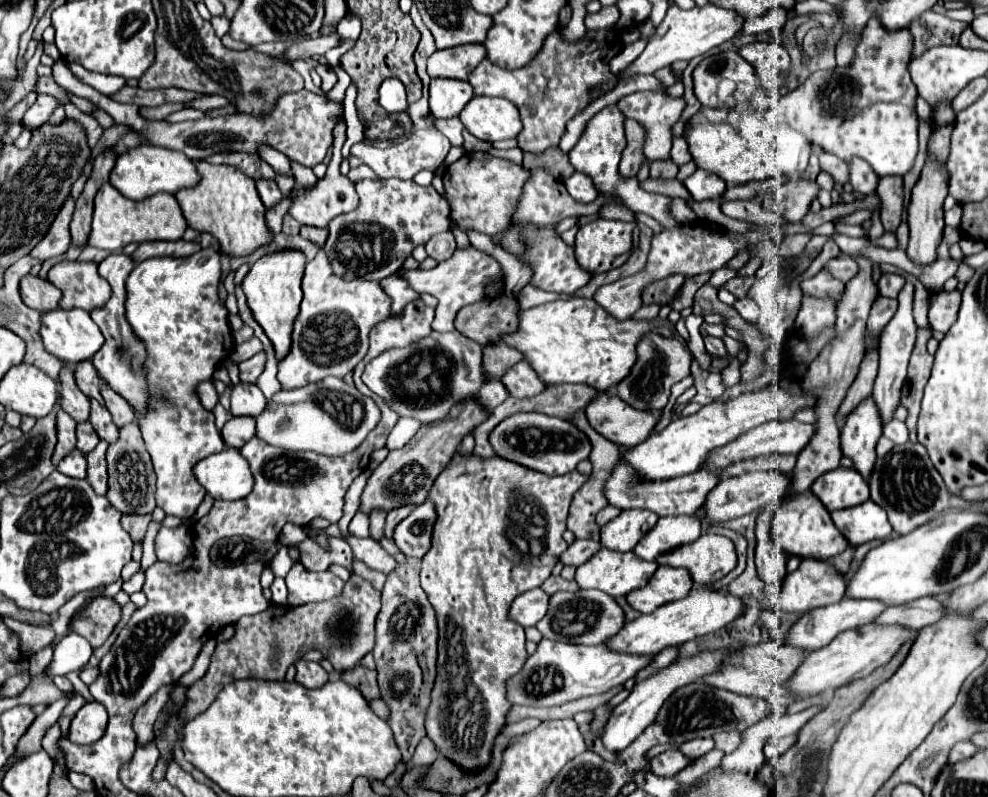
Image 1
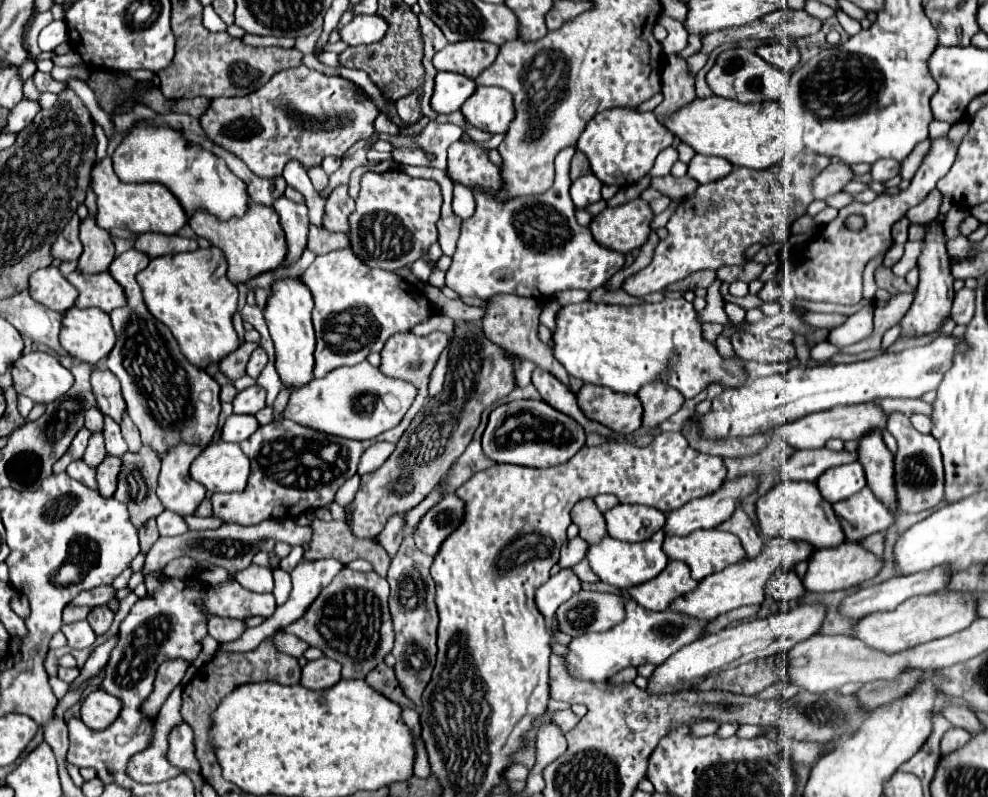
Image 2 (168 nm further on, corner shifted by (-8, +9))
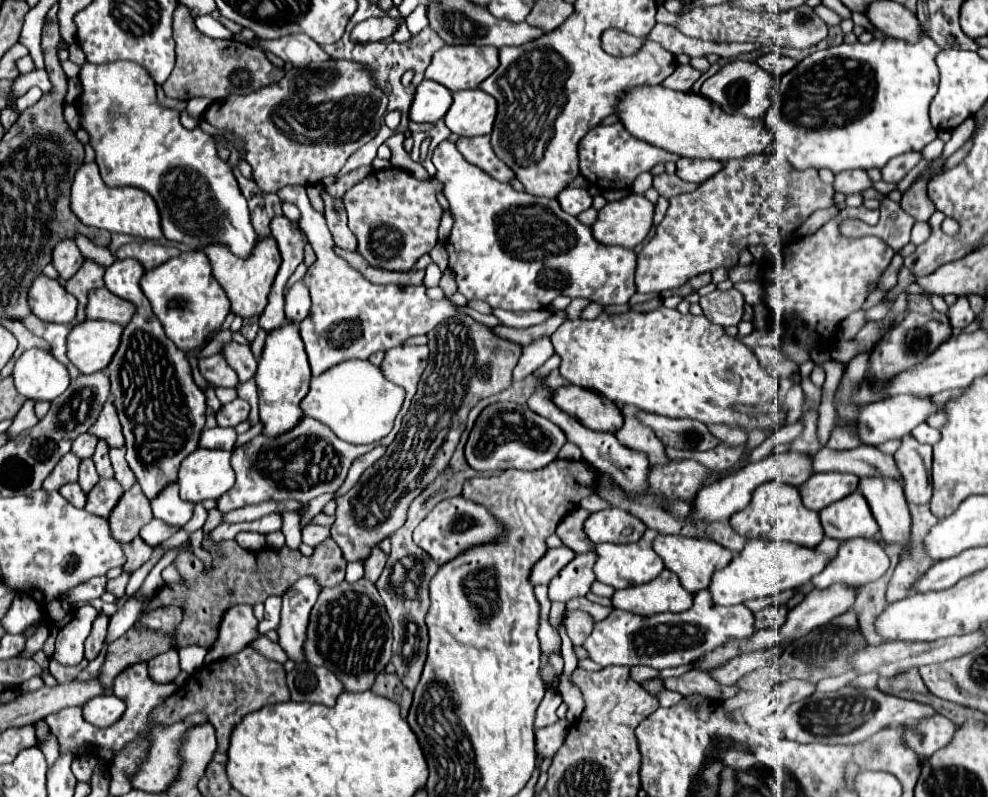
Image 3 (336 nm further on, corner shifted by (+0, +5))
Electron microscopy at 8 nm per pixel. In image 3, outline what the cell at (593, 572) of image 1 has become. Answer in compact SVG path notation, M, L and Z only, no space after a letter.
M646 530L644 536L634 544L596 544L594 546L594 552L598 554L598 560L594 564L596 580L600 580L602 584L608 584L616 590L646 584L646 582L654 580L664 570L664 564L660 562L658 554L652 550L652 542L656 536L658 536L656 530Z

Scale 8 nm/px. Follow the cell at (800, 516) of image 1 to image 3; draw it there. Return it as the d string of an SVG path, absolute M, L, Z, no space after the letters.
M766 482L758 486L758 490L752 494L750 504L744 510L732 514L730 524L738 534L742 534L748 540L750 538L786 540L786 542L796 542L800 546L814 548L824 538L824 530L822 530L818 512L812 512L802 504L800 488L792 484L780 484L780 482Z

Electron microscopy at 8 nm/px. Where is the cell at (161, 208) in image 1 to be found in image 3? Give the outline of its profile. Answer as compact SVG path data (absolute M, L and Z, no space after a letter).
M96 162L82 164L80 170L76 172L70 202L72 202L74 214L86 226L96 226L108 232L140 236L146 240L158 240L164 236L162 226L160 226L160 212L154 198L148 192L134 186L124 186L124 188L106 186L104 180L100 178L100 170Z

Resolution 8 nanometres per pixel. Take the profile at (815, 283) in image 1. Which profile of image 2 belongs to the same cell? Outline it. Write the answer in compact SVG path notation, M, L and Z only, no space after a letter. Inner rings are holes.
M938 138L932 140L932 150L930 154L924 158L920 170L916 172L916 176L912 178L908 190L902 190L896 196L878 196L874 202L870 204L862 204L862 202L852 202L848 206L844 206L838 216L824 224L824 228L820 230L818 236L814 236L804 250L800 252L800 264L796 266L796 278L792 278L796 296L800 300L812 300L812 302L832 302L832 304L858 304L862 300L862 272L864 266L880 256L886 254L894 240L890 234L890 228L894 222L898 222L902 216L906 216L906 212L920 204L928 192L932 188L936 188L938 180L944 178L944 174L948 174L950 166L954 164L956 158L956 148L948 142L948 138ZM850 214L862 214L866 218L866 228L860 232L850 232L844 228L844 220Z

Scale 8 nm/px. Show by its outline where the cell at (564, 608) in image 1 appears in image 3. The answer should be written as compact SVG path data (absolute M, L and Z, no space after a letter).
M566 610L562 622L572 644L584 644L588 634L594 630L594 620L588 616L588 612L582 610Z

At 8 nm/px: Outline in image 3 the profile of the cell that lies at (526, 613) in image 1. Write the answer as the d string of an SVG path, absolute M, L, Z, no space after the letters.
M594 550L586 554L578 554L560 574L556 574L548 584L548 600L550 602L568 602L576 596L586 596L590 592L590 584L594 582L592 566L596 562Z

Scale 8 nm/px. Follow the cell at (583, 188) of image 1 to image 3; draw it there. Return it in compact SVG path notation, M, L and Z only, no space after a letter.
M568 186L568 188L564 188L558 194L556 200L560 202L562 210L568 212L568 214L572 214L572 216L578 216L580 212L584 212L584 210L588 210L592 206L592 196L584 188L572 188L572 186Z

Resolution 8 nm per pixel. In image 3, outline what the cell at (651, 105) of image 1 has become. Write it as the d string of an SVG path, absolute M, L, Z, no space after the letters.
M642 172L642 174L636 178L636 182L632 184L632 190L634 190L636 194L644 194L650 186L652 186L652 172Z

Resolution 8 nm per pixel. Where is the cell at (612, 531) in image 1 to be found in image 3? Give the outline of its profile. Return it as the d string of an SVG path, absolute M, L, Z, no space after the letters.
M616 506L590 514L584 524L586 524L584 532L594 544L598 542L614 542L614 544L636 542L642 538L644 530L648 530L644 528L644 522L640 518Z

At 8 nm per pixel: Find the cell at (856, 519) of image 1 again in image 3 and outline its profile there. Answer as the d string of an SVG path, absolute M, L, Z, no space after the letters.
M860 492L820 510L820 520L826 536L840 542L850 538L874 538L874 534L878 534L878 524Z

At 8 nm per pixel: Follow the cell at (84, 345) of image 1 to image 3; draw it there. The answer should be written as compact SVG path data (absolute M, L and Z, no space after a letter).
M86 320L74 324L72 332L68 334L66 354L82 374L104 370L120 344L120 334L122 326L114 322Z

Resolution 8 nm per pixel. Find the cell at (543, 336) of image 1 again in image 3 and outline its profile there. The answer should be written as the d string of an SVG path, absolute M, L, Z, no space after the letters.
M666 306L652 312L602 312L594 320L564 320L564 324L552 334L552 344L554 352L560 356L558 370L570 384L594 390L612 402L634 404L644 412L664 414L670 418L694 418L704 424L726 422L746 432L754 428L780 428L784 424L786 414L776 414L776 418L744 418L744 414L732 410L732 404L756 404L778 398L778 384L760 368L748 346L726 336L722 326L712 324L704 316L684 316Z

